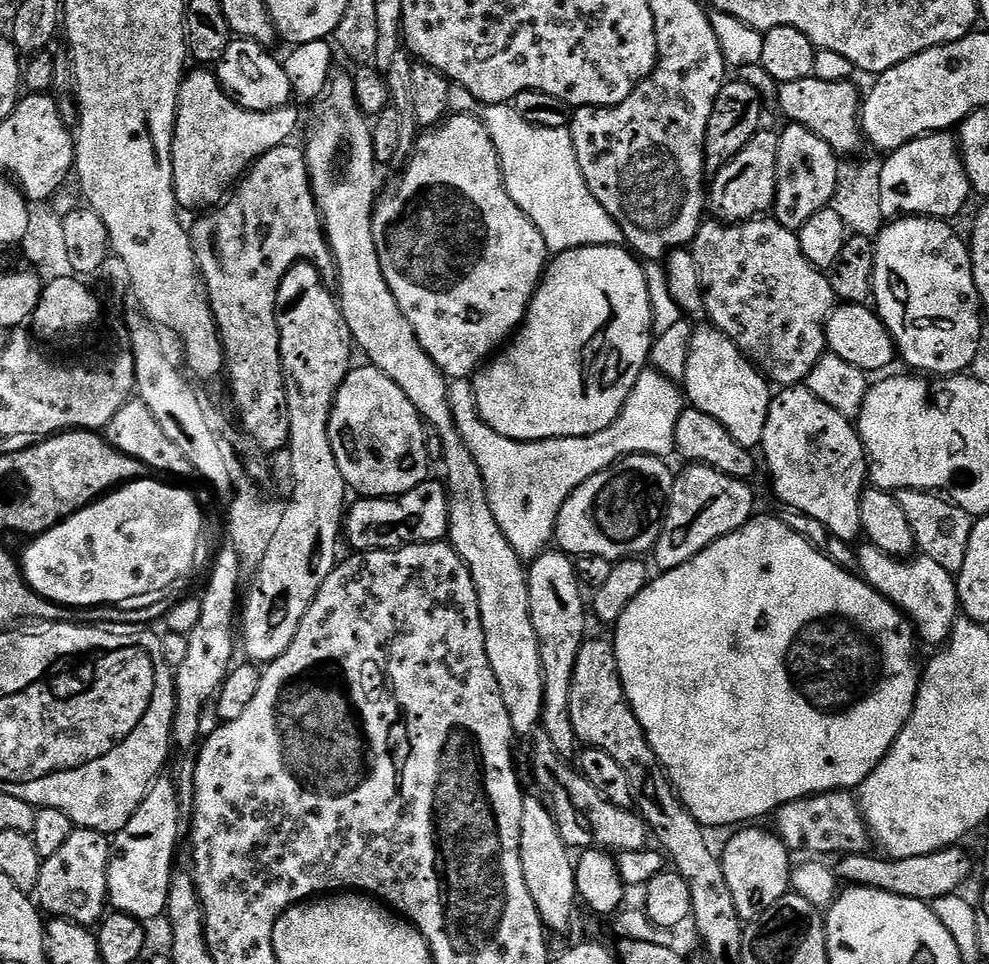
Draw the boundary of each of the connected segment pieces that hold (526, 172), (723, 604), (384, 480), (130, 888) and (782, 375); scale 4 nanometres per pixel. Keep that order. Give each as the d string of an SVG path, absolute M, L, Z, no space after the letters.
M452 84L450 90L450 109L462 116L474 116L482 126L486 126L486 134L490 134L490 142L494 142L494 150L498 150L504 189L510 198L514 198L514 206L518 206L518 210L538 226L538 234L542 234L542 242L546 242L549 253L624 244L618 222L602 210L594 194L590 194L586 178L582 178L568 128L530 126L530 122L526 122L511 103L483 104L470 94L470 90L462 90L462 86L457 84Z
M757 515L749 520L747 524L744 524L738 530L718 538L710 546L706 546L706 550L694 554L694 558L690 558L690 562L682 562L682 566L678 566L669 572L660 572L657 575L657 580L656 577L649 579L647 586L642 590L642 594L638 594L638 598L634 598L634 602L630 602L630 606L626 606L626 614L622 614L620 621L614 625L614 632L616 632L614 647L618 658L618 670L622 678L622 686L626 690L626 698L630 702L630 706L634 710L634 714L638 718L638 722L642 726L642 730L646 734L654 754L660 760L661 766L668 772L671 787L680 793L680 800L688 807L692 817L709 829L720 828L723 824L740 826L745 822L759 821L756 819L759 816L766 815L767 812L768 815L775 813L776 809L781 808L784 804L801 800L807 796L816 796L819 792L859 789L865 778L878 766L878 762L882 762L882 758L886 758L886 754L890 750L890 746L894 746L898 734L902 734L902 726L906 726L906 722L914 710L914 702L920 689L922 668L919 663L916 665L916 644L918 645L918 640L916 629L913 628L911 620L904 613L899 612L885 596L874 591L859 575L853 574L849 569L837 566L808 537L790 530L790 526L786 526L783 519L776 517L775 520L772 516L759 516Z
M371 366L353 367L336 395L336 401L330 414L330 446L334 446L334 458L338 458L338 470L342 470L342 478L353 493L364 498L387 498L401 496L403 492L414 490L426 479L429 479L430 461L426 454L425 423L418 410L414 410L414 402L398 390L386 374Z
M175 779L153 780L151 788L138 810L126 822L121 832L115 833L110 840L110 855L108 857L108 903L115 911L130 914L134 918L151 922L155 916L163 917L168 906L168 891L172 885L174 867L172 859L176 856L176 843L180 840L180 807L182 801Z
M757 218L745 220L739 224L725 224L723 222L705 222L700 225L698 234L692 239L690 251L694 262L698 262L698 278L704 295L704 310L712 327L717 328L737 345L744 356L748 358L776 386L800 386L807 381L810 370L818 366L818 358L822 358L828 347L826 326L828 315L837 307L838 301L834 290L830 286L827 275L821 269L815 268L802 254L799 235L793 229L782 226L775 218Z

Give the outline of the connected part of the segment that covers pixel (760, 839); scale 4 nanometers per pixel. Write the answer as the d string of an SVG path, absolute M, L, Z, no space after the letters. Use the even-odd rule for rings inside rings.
M744 826L724 844L724 852L719 853L722 874L726 874L726 886L730 886L730 895L738 910L741 921L759 920L774 902L789 895L792 887L792 870L790 849L780 841L775 831L760 826Z

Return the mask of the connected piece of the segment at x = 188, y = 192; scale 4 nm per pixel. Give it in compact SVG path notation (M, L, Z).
M189 71L184 81L180 83L176 107L176 129L172 139L172 189L176 195L177 205L183 211L185 208L188 212L200 214L219 205L229 195L233 185L256 163L258 158L262 158L262 154L287 144L293 139L292 135L300 124L300 112L295 106L269 112L251 112L235 104L225 94L216 80L215 71L196 71L200 72Z

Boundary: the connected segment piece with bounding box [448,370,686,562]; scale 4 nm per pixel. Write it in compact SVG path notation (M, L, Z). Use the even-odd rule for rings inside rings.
M646 370L634 382L634 390L630 390L630 398L622 406L618 418L606 426L606 430L598 430L598 434L589 436L566 436L563 440L538 440L525 442L511 440L495 430L480 417L480 411L476 408L476 399L472 389L471 379L454 380L448 385L448 397L454 414L454 422L462 434L464 441L468 443L470 454L474 454L474 462L482 470L482 478L486 482L486 490L490 498L490 510L494 510L494 518L498 526L502 526L502 534L510 542L512 549L520 555L520 559L531 562L546 550L544 544L553 539L556 531L556 519L570 494L586 482L586 478L594 478L602 470L606 470L617 460L623 460L626 456L659 456L668 458L676 452L676 431L678 430L678 418L684 413L686 407L685 393L677 381L666 378L661 372Z

